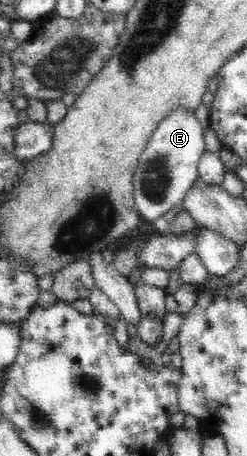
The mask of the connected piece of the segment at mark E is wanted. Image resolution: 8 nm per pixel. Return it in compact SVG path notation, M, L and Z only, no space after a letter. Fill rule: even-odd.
M176 108L155 127L150 141L139 155L133 175L133 196L140 215L154 221L173 207L181 206L183 197L199 177L197 170L205 152L204 127L190 108Z

